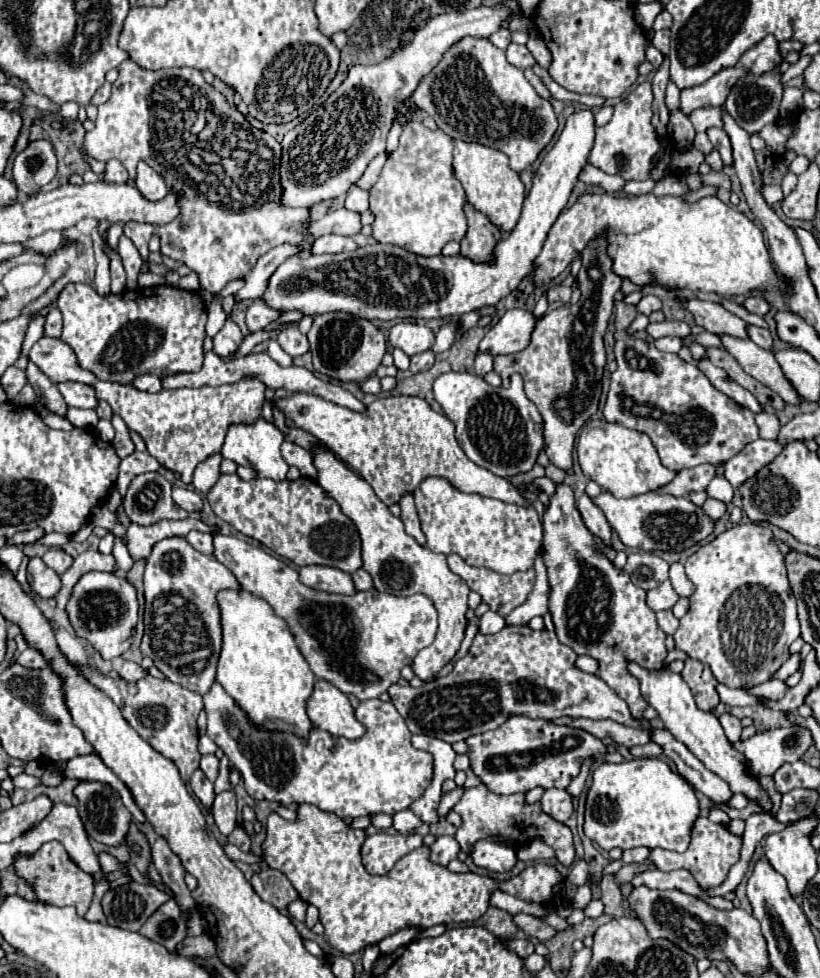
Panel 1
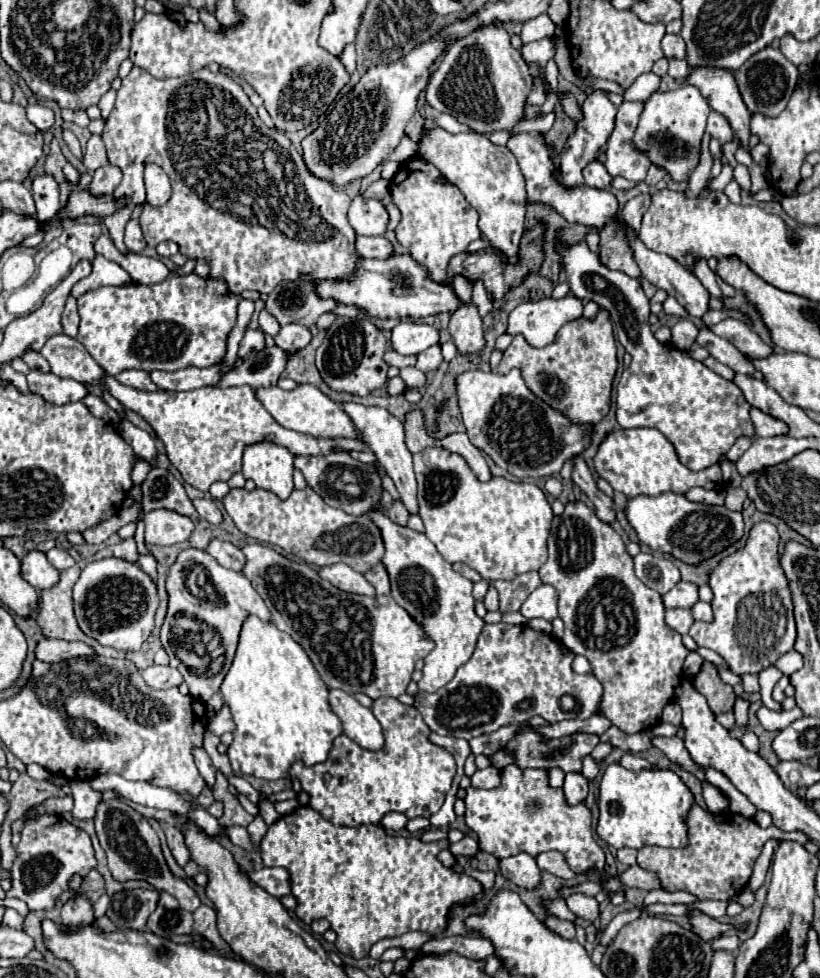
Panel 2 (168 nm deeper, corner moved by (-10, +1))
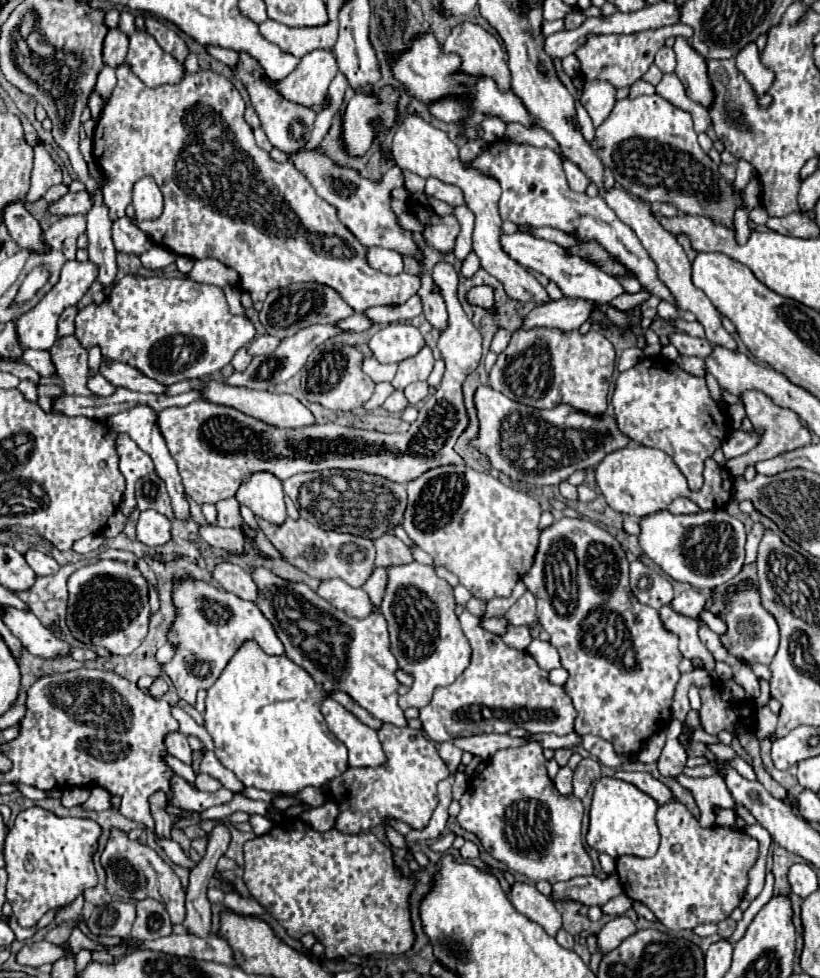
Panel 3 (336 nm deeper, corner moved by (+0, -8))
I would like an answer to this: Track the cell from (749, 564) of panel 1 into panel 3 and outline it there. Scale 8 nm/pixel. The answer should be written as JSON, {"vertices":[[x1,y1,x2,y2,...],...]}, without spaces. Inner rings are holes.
{"vertices":[[728,590,728,608,722,612,722,620,728,624,728,632,722,636,722,644,728,648,730,654,736,658,744,658,748,662,762,662,770,664,774,652,778,650,778,624,770,612,766,612,758,600,756,590]]}

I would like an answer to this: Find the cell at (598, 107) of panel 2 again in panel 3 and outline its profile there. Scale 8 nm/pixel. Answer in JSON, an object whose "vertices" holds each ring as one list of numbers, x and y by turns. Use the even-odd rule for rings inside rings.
{"vertices":[[590,80,584,84,582,104,594,120,594,126,598,126,616,104,616,88,606,80]]}

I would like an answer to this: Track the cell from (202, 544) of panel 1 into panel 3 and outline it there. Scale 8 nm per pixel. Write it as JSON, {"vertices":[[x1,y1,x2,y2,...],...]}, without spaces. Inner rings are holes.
{"vertices":[[230,562,218,564,214,568,214,582,220,588,236,594,242,600,250,600,250,602,258,600,258,586,256,586,256,582,252,580,252,576,248,572,244,572,236,564,230,564]]}

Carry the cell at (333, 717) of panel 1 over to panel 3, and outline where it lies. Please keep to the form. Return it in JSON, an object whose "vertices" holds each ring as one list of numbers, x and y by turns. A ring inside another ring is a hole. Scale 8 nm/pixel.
{"vertices":[[326,698,322,704,322,714,330,732,348,748,348,764,350,766,382,766,386,762,386,754,380,746,378,732,362,724,354,714,350,714,344,706]]}

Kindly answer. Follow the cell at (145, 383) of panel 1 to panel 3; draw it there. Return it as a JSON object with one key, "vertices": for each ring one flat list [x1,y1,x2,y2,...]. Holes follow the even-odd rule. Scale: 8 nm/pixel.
{"vertices":[[94,374,94,376,88,376,88,382,86,382,88,390,96,396,112,396,114,394,114,386,102,376,102,374]]}

